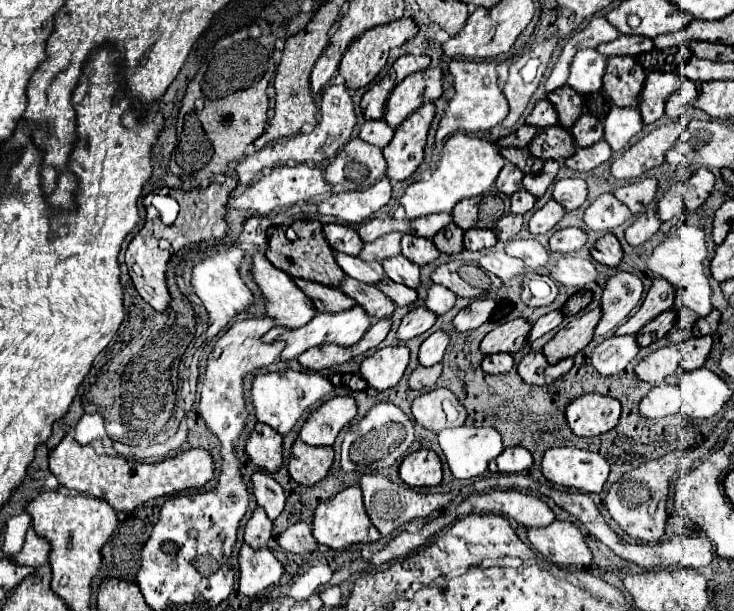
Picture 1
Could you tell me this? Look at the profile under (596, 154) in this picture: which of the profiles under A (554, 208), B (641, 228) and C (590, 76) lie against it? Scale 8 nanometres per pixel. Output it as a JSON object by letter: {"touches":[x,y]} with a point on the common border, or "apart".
{"A":"apart","B":"apart","C":"apart"}

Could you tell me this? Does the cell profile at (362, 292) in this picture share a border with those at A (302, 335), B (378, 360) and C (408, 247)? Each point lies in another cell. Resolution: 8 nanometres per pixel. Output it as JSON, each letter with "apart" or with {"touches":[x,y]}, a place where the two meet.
{"A":{"touches":[365,310]},"B":"apart","C":"apart"}

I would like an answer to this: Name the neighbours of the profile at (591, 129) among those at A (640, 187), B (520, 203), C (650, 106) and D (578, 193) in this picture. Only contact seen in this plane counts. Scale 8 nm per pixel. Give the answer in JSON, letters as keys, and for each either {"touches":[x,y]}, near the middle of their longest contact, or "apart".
{"A":"apart","B":"apart","C":"apart","D":"apart"}

